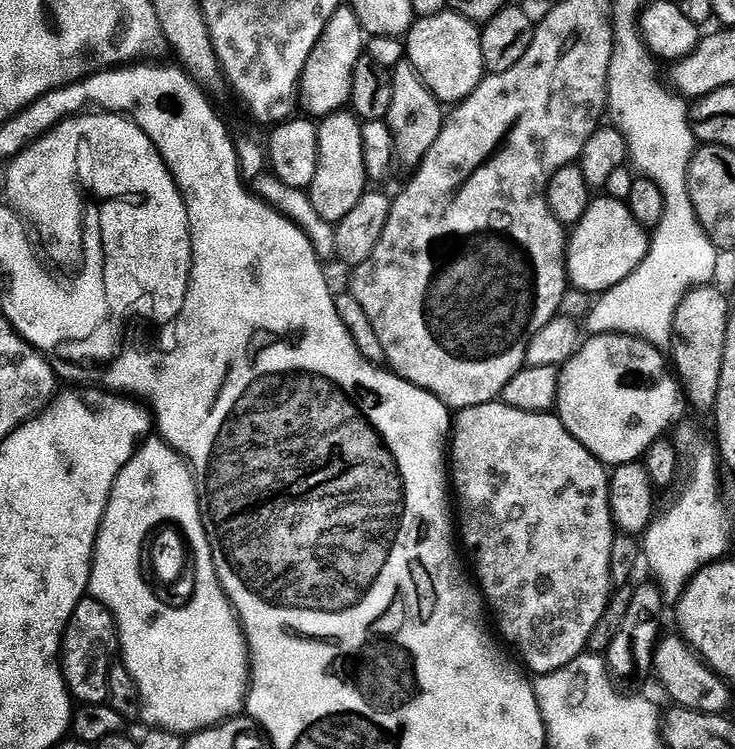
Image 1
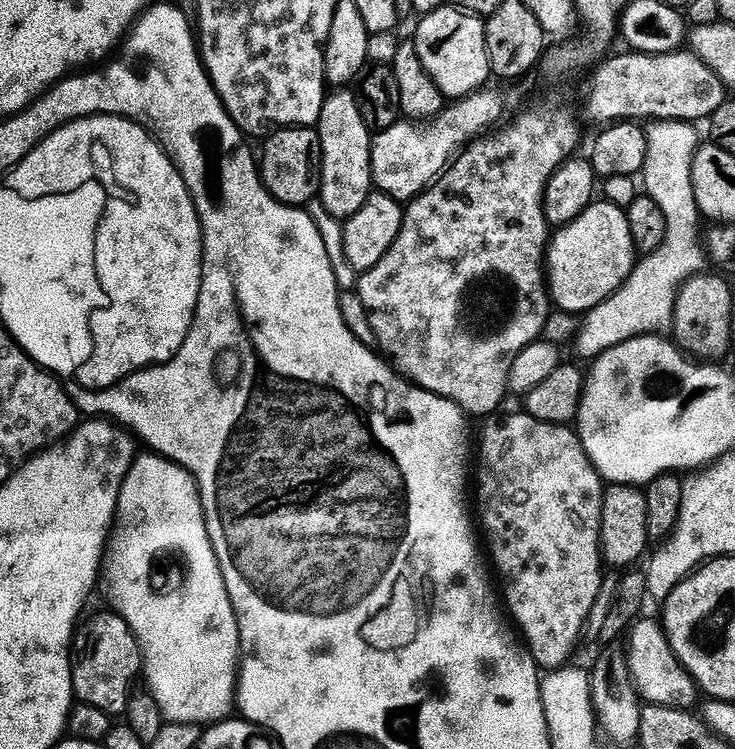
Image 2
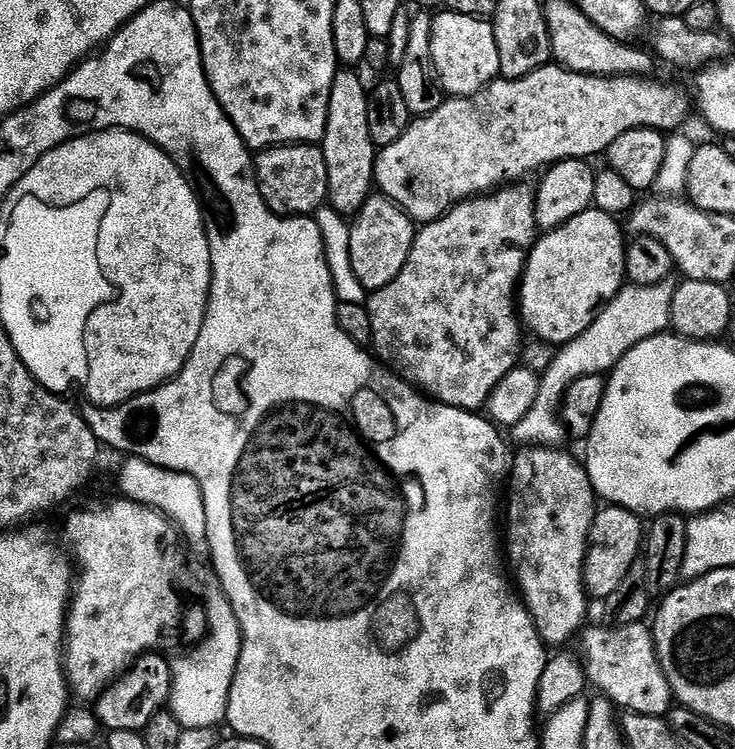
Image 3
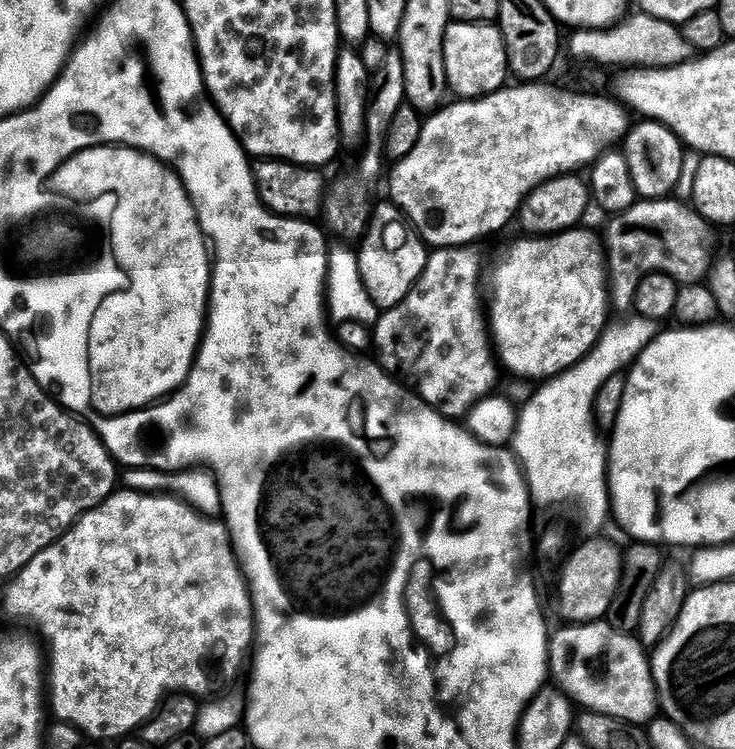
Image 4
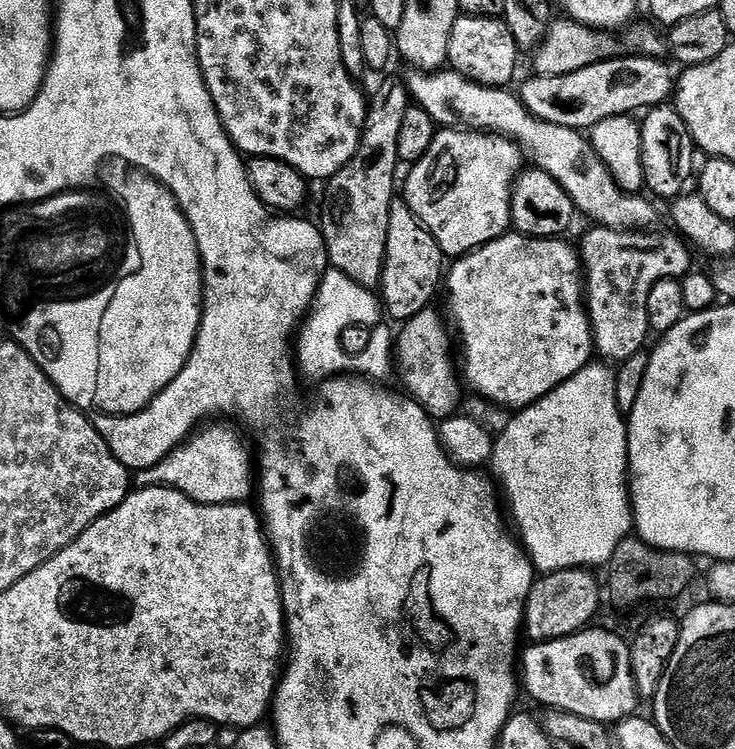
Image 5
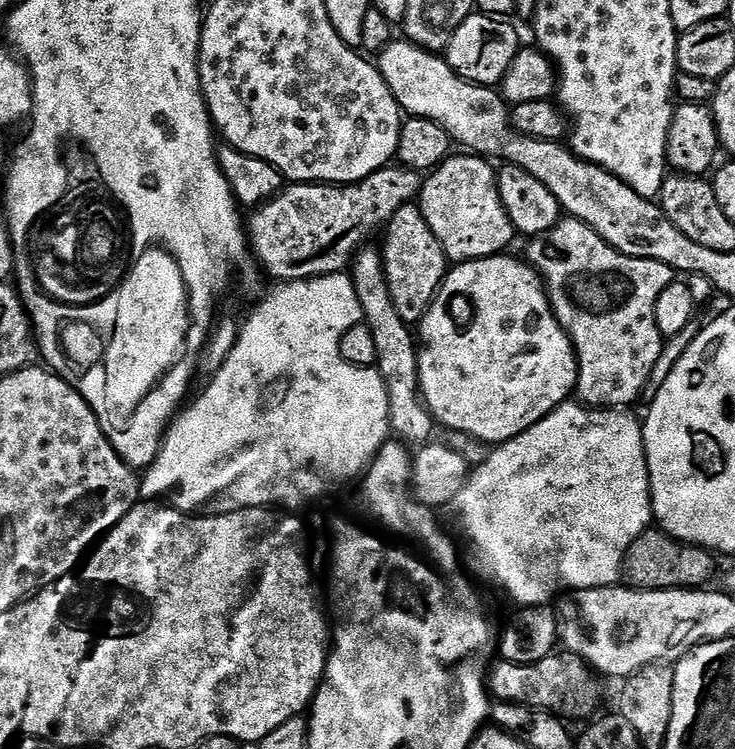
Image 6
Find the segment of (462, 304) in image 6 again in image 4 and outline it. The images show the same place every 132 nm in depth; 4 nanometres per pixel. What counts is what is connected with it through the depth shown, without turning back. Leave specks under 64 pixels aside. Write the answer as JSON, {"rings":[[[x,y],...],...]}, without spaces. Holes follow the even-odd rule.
{"rings":[[[584,226],[569,228],[554,236],[524,239],[528,240],[518,241],[508,261],[496,272],[492,308],[490,304],[490,332],[494,337],[499,363],[520,376],[533,376],[536,382],[540,382],[583,360],[595,346],[610,320],[610,277],[606,267],[606,248],[601,237],[599,240]]]}

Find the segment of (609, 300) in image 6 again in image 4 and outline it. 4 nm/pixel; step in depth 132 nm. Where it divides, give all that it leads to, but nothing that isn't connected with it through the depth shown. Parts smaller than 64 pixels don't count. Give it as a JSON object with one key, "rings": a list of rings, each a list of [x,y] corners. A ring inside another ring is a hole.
{"rings":[[[676,198],[662,200],[641,199],[635,206],[625,212],[617,212],[608,224],[608,240],[606,236],[606,267],[610,277],[610,300],[620,308],[633,307],[636,299],[636,287],[649,272],[664,272],[677,282],[700,282],[711,272],[714,263],[712,247],[716,240],[712,237],[713,225],[703,220],[696,209],[687,203],[679,204]]]}

